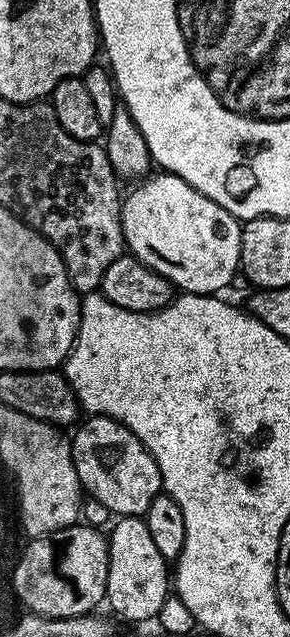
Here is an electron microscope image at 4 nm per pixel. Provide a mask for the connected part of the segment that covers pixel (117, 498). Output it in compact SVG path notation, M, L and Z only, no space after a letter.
M93 416L89 421L71 436L71 447L73 449L73 465L77 471L77 477L82 489L89 492L109 512L114 512L114 517L124 518L126 516L144 517L151 502L162 495L161 471L155 462L155 458L145 449L145 444L139 442L139 438L128 426L112 416Z

